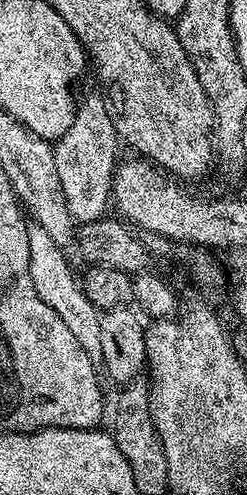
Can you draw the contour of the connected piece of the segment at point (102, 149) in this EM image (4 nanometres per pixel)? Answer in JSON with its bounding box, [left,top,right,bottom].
[55,93,120,224]

